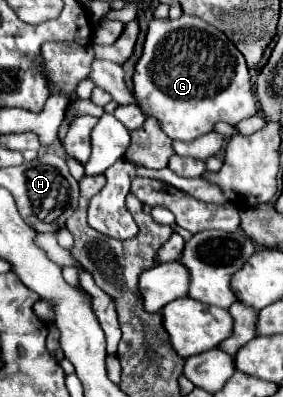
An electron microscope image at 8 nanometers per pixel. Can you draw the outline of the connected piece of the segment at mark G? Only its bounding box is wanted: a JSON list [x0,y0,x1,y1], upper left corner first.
[132,17,258,141]

